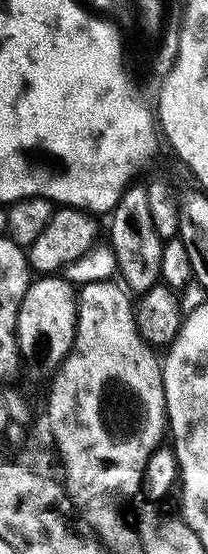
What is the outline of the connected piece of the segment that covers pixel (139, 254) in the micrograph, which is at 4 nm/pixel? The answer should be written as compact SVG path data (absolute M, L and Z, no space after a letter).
M140 184L130 186L111 211L109 220L107 242L112 247L114 258L117 261L116 273L119 275L120 281L134 295L146 294L152 286L158 285L161 276L161 257L163 256L163 240L159 236L159 232L155 232L155 224L151 221L146 187L140 186Z

